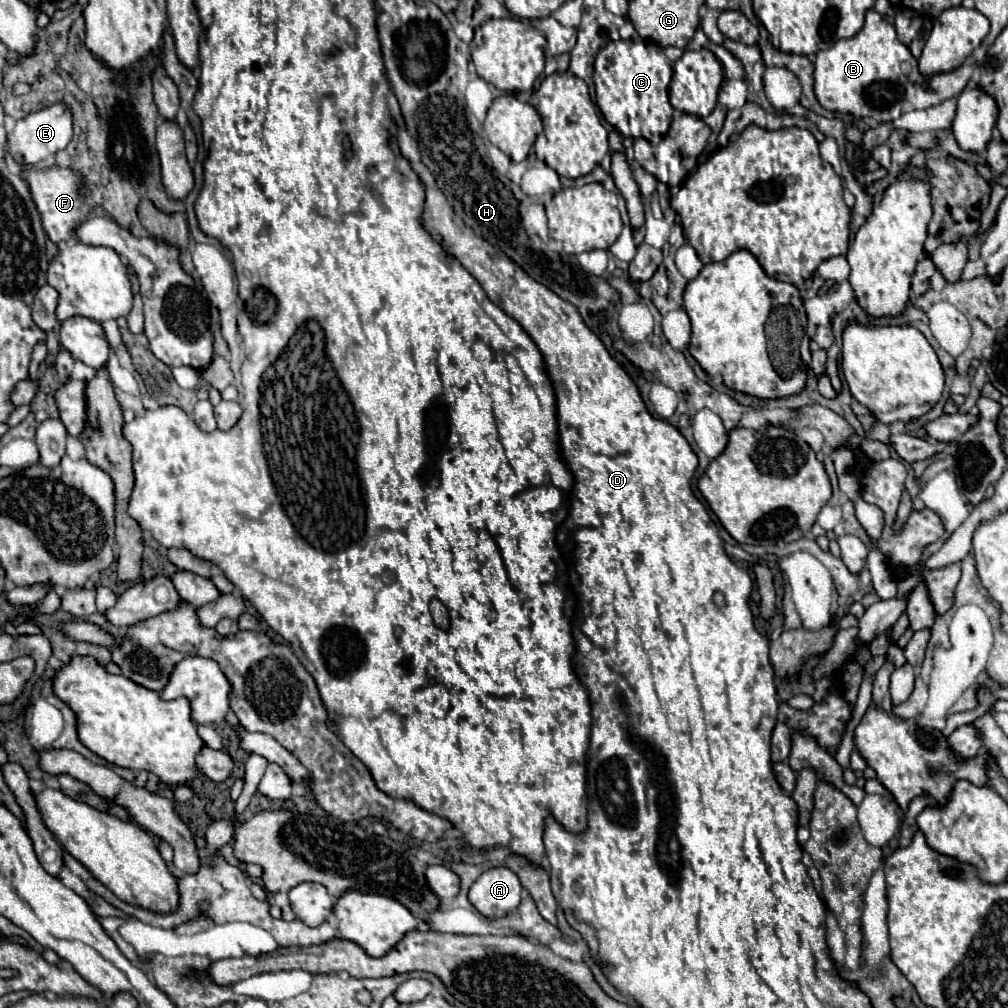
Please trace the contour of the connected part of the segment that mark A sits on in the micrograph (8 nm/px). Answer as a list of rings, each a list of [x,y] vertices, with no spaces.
[[[492,867],[484,871],[472,885],[470,903],[486,917],[504,917],[516,909],[522,899],[522,885],[508,867]]]

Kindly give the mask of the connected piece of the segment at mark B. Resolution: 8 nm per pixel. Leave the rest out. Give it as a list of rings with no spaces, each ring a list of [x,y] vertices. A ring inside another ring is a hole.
[[[870,9],[866,13],[866,23],[864,23],[864,27],[862,27],[862,31],[858,35],[854,35],[850,39],[840,39],[830,49],[824,49],[824,51],[816,53],[816,63],[814,63],[814,81],[816,83],[814,83],[814,91],[816,91],[816,97],[818,97],[818,101],[820,101],[820,105],[824,109],[838,111],[838,113],[850,113],[856,119],[874,117],[880,123],[896,121],[902,113],[916,111],[916,109],[928,109],[932,105],[940,105],[942,101],[956,97],[966,87],[966,83],[970,81],[976,63],[976,60],[968,59],[956,71],[936,75],[926,85],[924,77],[918,71],[918,61],[912,57],[910,49],[898,41],[896,29],[888,21],[884,21],[880,13]]]

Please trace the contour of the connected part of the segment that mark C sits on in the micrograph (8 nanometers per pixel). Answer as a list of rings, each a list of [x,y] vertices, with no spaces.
[[[628,39],[612,41],[600,49],[594,63],[596,105],[604,119],[624,137],[644,137],[652,145],[660,143],[672,123],[672,105],[668,101],[668,83],[672,77],[672,63],[658,43]]]

